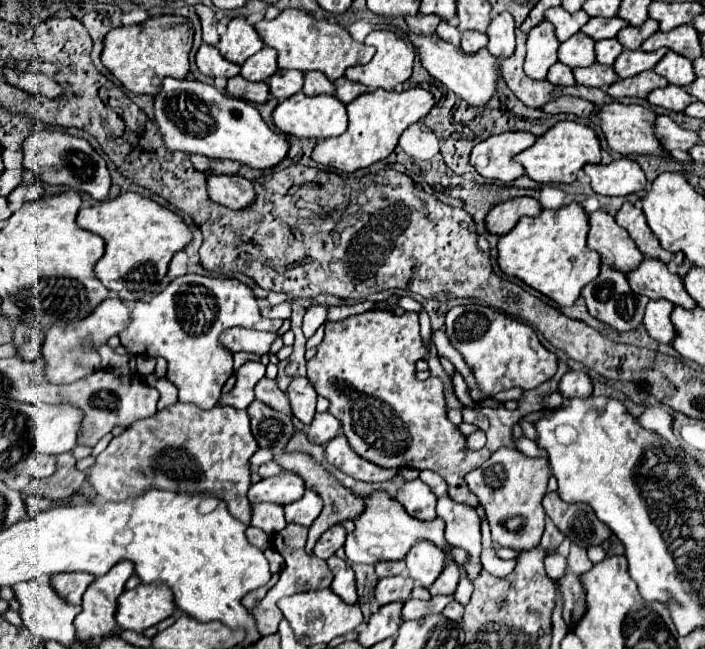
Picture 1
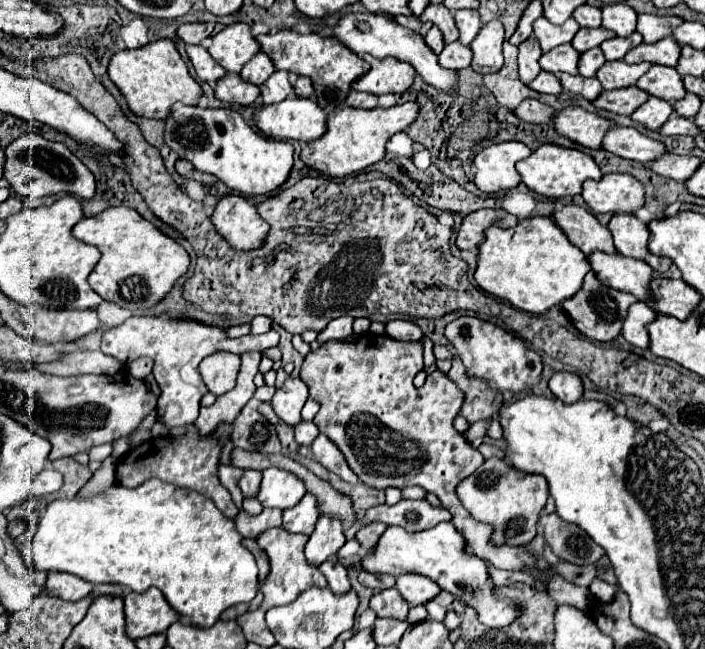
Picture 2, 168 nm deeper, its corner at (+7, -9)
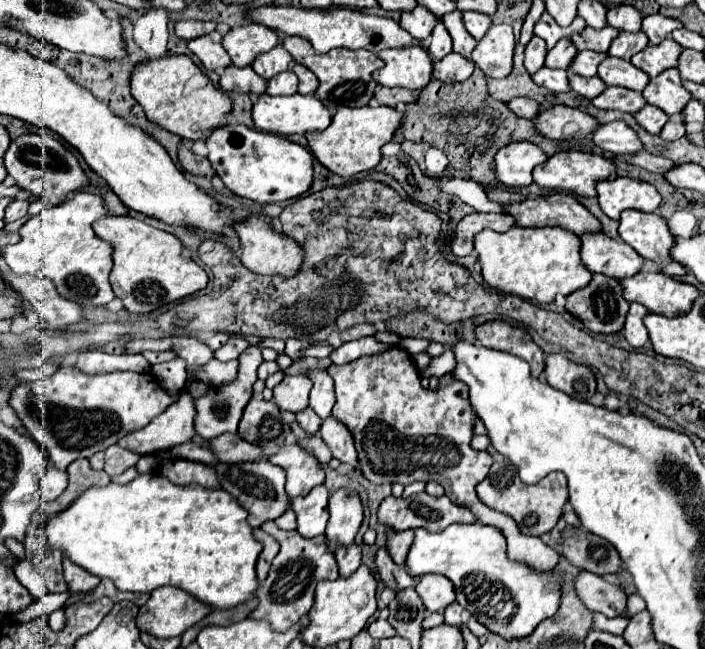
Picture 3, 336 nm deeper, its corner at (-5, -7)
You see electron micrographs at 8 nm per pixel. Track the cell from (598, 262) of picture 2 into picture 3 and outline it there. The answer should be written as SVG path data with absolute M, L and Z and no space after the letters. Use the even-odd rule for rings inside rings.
M604 233L580 235L582 263L592 273L610 275L614 279L632 277L642 269L644 259L626 243L614 241Z

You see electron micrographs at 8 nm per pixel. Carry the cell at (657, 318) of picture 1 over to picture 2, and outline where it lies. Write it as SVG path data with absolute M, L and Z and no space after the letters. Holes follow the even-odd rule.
M634 303L628 309L628 317L624 321L622 327L622 335L624 339L640 349L648 349L650 347L650 337L648 337L648 325L656 319L656 311L650 305L644 303Z

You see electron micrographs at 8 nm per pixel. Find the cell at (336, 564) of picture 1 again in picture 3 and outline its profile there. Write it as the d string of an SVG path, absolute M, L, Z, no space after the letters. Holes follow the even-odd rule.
M352 543L348 547L338 547L336 549L336 561L340 567L340 577L352 575L360 567L360 545Z

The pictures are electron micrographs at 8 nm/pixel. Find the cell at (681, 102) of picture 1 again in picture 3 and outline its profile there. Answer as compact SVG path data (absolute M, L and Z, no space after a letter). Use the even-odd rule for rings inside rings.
M646 105L642 111L638 111L638 113L634 115L634 119L636 119L636 123L642 125L648 133L656 135L656 133L662 131L664 123L668 121L668 115L664 115L664 111L660 111L658 107Z

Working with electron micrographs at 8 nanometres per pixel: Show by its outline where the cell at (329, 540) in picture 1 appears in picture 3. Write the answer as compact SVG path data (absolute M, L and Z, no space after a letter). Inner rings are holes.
M336 489L330 493L330 521L326 527L328 545L332 551L340 545L350 545L354 541L354 535L358 533L358 527L364 519L362 503L356 491L352 489Z

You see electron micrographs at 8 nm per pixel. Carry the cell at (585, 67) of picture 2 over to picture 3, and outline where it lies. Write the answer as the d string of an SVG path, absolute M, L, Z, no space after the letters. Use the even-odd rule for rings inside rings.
M578 51L576 59L572 59L570 71L582 77L594 77L596 75L596 67L600 65L600 61L604 59L604 53L596 53L596 51Z

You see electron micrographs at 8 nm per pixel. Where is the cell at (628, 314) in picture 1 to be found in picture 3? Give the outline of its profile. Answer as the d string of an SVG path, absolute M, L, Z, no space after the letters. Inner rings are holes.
M594 275L592 281L566 297L566 311L578 317L594 333L618 333L630 303L622 297L618 279Z

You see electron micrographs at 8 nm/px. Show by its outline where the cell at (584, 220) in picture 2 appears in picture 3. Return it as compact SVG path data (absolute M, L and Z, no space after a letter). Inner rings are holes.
M550 193L546 197L508 203L502 205L502 211L512 215L518 227L558 225L576 235L600 231L598 219L568 193Z

